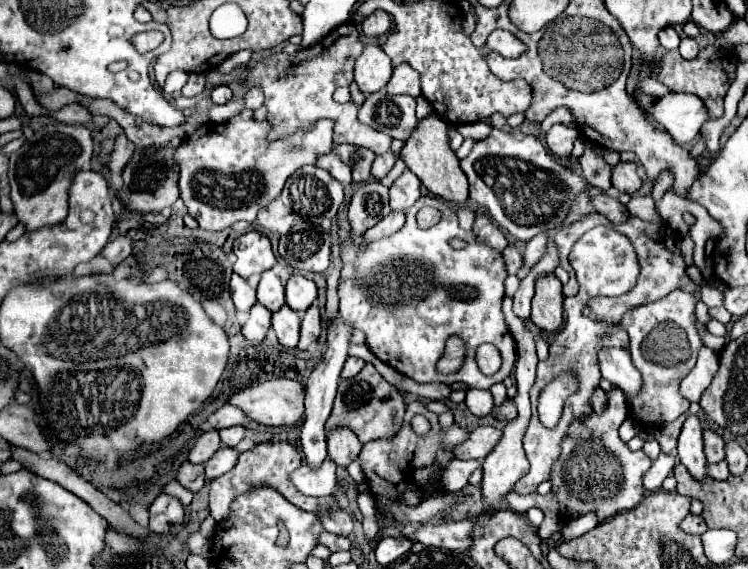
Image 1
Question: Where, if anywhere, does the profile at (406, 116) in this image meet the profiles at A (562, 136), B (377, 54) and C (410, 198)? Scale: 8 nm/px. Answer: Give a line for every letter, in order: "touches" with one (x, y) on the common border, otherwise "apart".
A: apart
B: touches (376, 92)
C: apart

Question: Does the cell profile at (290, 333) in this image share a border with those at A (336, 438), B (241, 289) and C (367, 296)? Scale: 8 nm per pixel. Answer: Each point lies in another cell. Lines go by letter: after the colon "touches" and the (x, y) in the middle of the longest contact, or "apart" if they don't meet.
A: apart
B: apart
C: apart

